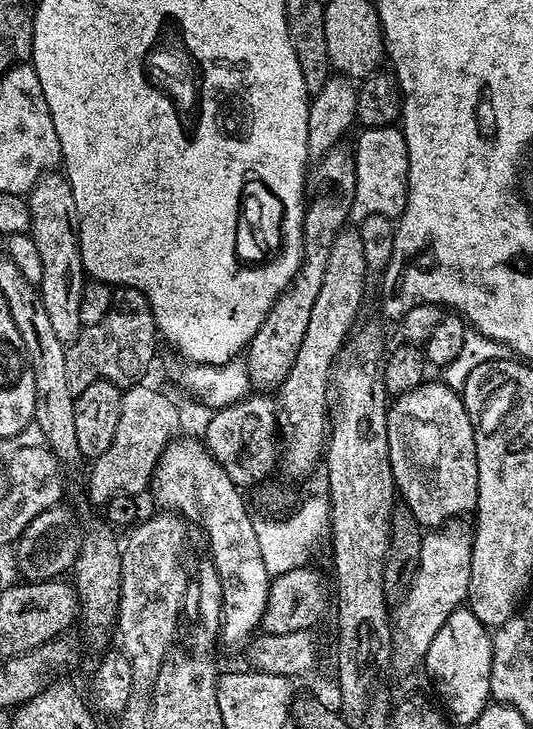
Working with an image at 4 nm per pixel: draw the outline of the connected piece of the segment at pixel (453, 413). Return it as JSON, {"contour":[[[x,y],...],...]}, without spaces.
{"contour":[[[425,382],[391,401],[388,409],[388,445],[390,466],[399,495],[413,512],[417,522],[425,529],[435,530],[447,525],[447,520],[452,520],[463,512],[471,513],[475,509],[478,494],[478,458],[474,430],[468,412],[464,409],[463,399],[447,384]]]}

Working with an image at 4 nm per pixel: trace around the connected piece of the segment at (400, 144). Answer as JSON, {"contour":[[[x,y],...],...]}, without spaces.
{"contour":[[[399,127],[364,128],[354,143],[356,154],[356,189],[351,219],[359,222],[368,215],[382,214],[399,218],[408,201],[408,147]]]}

